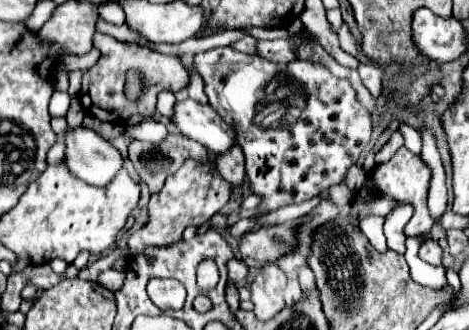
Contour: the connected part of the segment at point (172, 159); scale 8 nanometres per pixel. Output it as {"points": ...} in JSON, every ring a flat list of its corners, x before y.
{"points":[[169,133,159,145,137,141,129,143,129,159,139,179,149,187,151,193,159,191,169,175,173,175,187,157,197,161,211,161,207,149,181,133]]}

